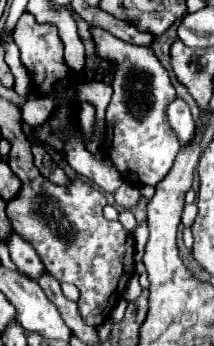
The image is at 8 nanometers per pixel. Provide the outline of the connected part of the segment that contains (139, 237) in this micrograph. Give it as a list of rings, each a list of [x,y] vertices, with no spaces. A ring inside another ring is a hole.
[[[138,223],[138,227],[134,229],[134,240],[135,240],[135,249],[136,253],[134,255],[134,261],[135,263],[141,262],[144,252],[145,252],[145,246],[148,241],[148,227],[147,223]]]

